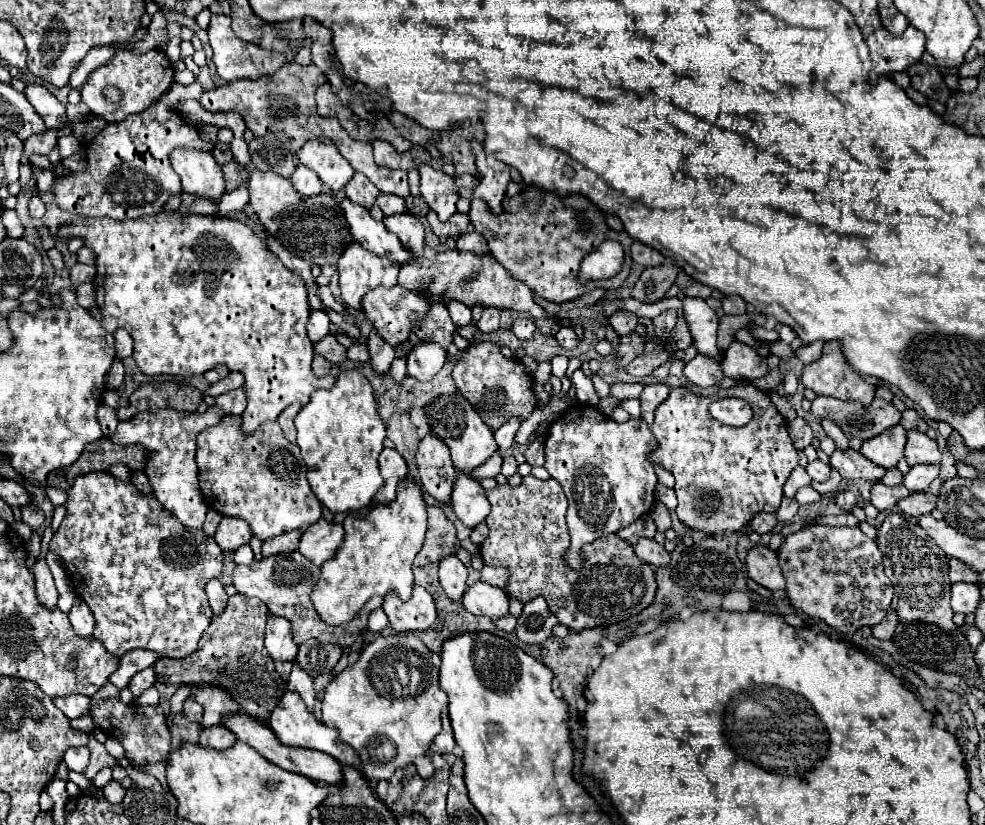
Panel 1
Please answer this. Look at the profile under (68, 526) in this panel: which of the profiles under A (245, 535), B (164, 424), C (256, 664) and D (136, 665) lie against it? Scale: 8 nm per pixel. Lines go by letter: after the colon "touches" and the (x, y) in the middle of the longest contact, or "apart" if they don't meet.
A: touches (218, 544)
B: touches (174, 515)
C: touches (197, 644)
D: touches (142, 649)

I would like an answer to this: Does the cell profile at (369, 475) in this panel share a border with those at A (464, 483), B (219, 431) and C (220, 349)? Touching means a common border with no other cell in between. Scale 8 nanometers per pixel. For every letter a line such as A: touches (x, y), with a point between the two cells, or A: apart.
A: apart
B: touches (306, 476)
C: touches (319, 389)

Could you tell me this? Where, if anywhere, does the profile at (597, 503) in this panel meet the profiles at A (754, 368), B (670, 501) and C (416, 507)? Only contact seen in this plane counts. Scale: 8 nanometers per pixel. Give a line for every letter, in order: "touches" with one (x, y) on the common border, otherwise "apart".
A: apart
B: touches (654, 492)
C: apart

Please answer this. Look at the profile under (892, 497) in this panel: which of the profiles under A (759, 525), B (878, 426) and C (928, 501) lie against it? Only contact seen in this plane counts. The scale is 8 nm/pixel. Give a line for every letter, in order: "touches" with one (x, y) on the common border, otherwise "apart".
A: apart
B: apart
C: touches (904, 497)

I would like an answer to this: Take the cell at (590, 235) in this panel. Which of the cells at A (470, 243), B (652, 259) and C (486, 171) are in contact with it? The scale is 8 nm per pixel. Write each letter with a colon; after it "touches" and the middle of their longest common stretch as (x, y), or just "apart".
A: touches (484, 239)
B: touches (629, 252)
C: touches (488, 205)

